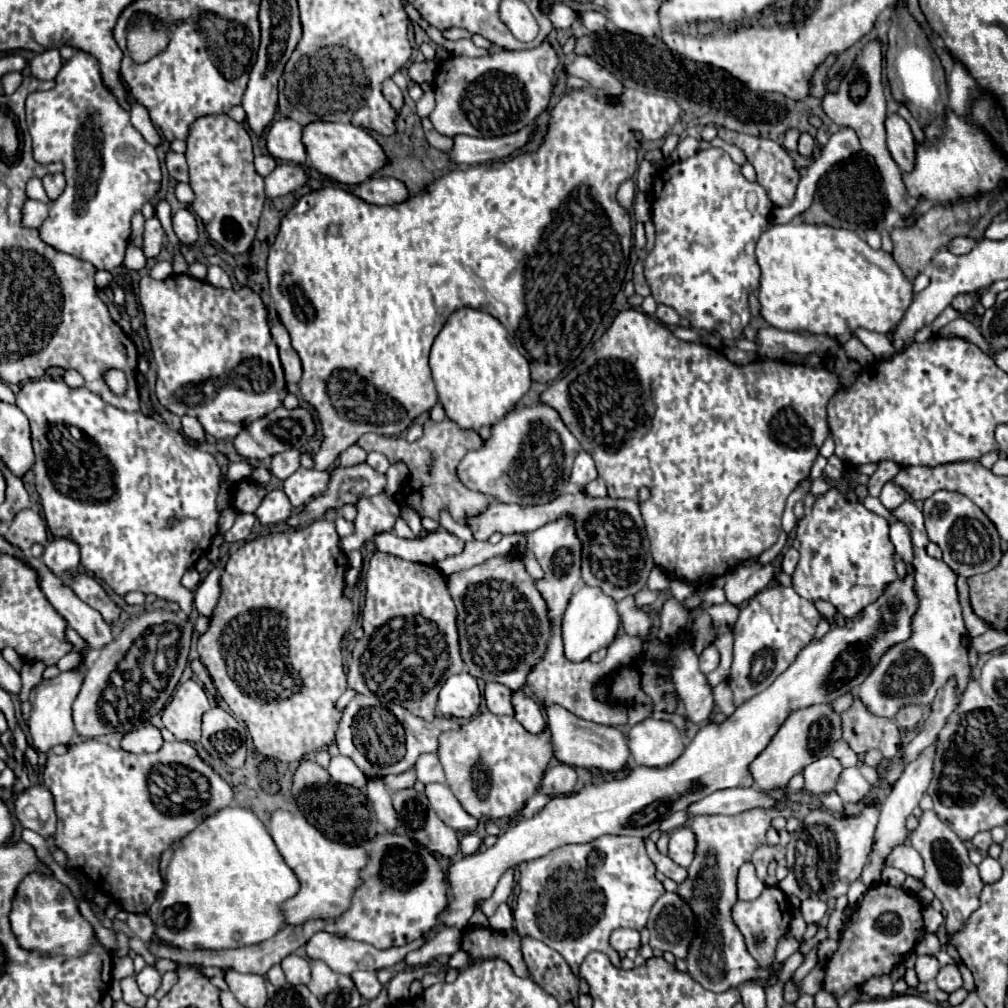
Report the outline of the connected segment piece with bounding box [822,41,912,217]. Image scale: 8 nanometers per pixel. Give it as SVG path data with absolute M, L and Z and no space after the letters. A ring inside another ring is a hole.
M872 41L868 43L860 55L856 57L856 63L848 69L840 91L838 93L828 93L822 99L822 109L824 113L838 125L838 127L848 127L854 129L860 145L866 153L870 153L876 159L876 165L882 173L884 179L884 187L886 187L886 195L888 201L892 205L892 209L900 211L904 217L910 213L910 205L908 205L908 197L906 197L906 187L902 183L902 171L900 167L892 161L886 145L884 145L884 117L886 117L886 101L884 101L884 91L882 91L882 55L880 55L880 43Z

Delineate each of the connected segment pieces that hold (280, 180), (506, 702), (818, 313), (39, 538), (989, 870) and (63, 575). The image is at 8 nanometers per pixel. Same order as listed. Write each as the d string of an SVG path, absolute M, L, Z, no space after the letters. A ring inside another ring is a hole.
M282 163L278 165L270 175L264 177L266 183L266 197L280 197L286 195L298 187L302 187L306 181L306 173L300 165L294 163Z
M486 683L484 701L486 701L488 711L496 715L514 715L512 703L510 703L510 689L500 683Z
M808 223L772 225L756 243L756 259L762 269L758 291L758 301L762 305L760 313L768 325L780 331L824 333L836 337L842 345L858 327L876 333L890 333L902 321L914 299L914 283L894 263L892 255L882 249L872 249L850 229Z
M24 509L24 511L16 513L16 517L12 519L4 537L8 537L8 541L12 541L12 545L20 545L20 549L26 551L34 543L46 545L48 525L38 511Z
M990 855L984 857L984 861L978 865L978 869L980 869L980 877L982 877L984 883L994 883L994 881L998 881L1002 877L1000 863L996 859L992 859Z
M54 539L44 547L42 561L62 581L70 581L72 571L76 571L78 565L80 565L80 553L78 553L76 545L72 545L72 541Z

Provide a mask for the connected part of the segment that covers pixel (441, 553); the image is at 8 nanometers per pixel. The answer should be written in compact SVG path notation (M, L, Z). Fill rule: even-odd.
M442 529L412 541L400 539L392 531L384 531L374 535L374 543L382 553L390 553L396 557L404 557L406 561L416 561L426 565L434 565L446 557L460 555L464 551L464 541L460 541L456 535Z

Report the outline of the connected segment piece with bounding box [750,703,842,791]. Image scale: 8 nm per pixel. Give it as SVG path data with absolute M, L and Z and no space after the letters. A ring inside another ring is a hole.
M818 703L806 709L792 711L788 719L782 723L782 727L778 729L778 733L768 743L768 747L750 765L750 773L756 781L756 787L764 791L778 787L784 789L792 775L802 773L802 769L812 761L830 755L832 745L838 739L842 739L842 719L840 713L836 713L830 703Z

